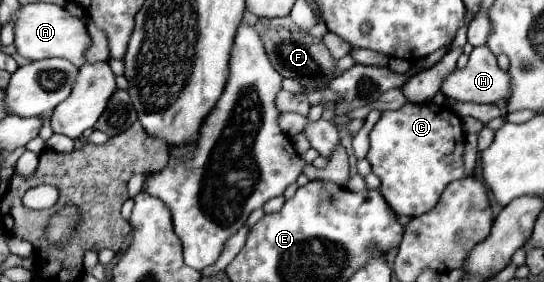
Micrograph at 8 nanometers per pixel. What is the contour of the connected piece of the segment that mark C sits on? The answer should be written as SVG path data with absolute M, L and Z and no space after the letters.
M406 102L398 110L388 110L382 112L382 118L376 122L376 126L370 132L370 152L368 152L368 162L372 164L372 172L380 178L380 192L386 198L388 206L398 214L398 216L420 216L428 210L432 210L442 194L442 190L454 182L464 178L464 162L462 162L462 152L464 152L464 142L466 134L462 128L460 116L456 116L450 106L442 108L434 102L426 104L412 104Z

